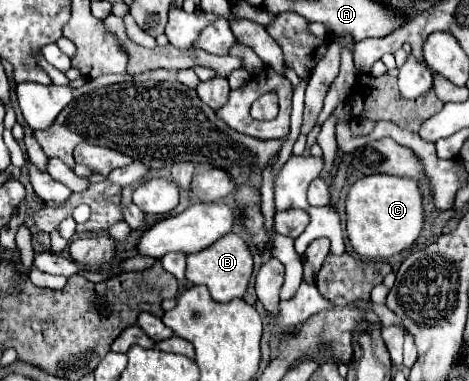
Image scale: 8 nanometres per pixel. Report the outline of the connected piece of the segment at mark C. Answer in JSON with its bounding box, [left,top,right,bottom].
[345,175,423,259]

